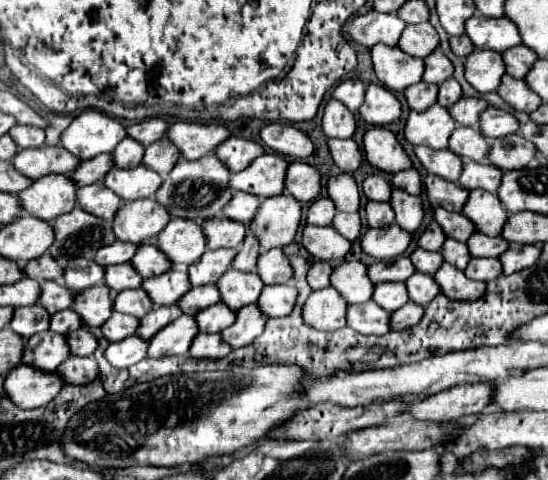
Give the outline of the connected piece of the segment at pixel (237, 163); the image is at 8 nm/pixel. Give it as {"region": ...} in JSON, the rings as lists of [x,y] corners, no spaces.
{"region":[[[232,135],[224,143],[220,143],[220,147],[216,147],[214,153],[218,153],[218,159],[222,159],[222,163],[226,163],[226,167],[230,167],[230,171],[242,171],[256,157],[264,155],[266,151],[256,141]]]}

